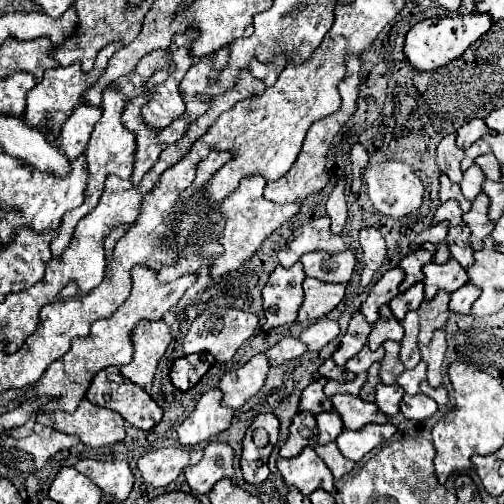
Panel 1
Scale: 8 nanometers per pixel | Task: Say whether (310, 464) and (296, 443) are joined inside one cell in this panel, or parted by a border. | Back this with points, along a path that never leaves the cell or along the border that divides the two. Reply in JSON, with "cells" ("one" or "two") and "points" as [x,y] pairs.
{"cells":"two","points":[[280,458],[293,459],[294,457],[298,457],[298,455],[300,455],[300,453],[306,447],[308,447],[308,445],[313,446]]}

